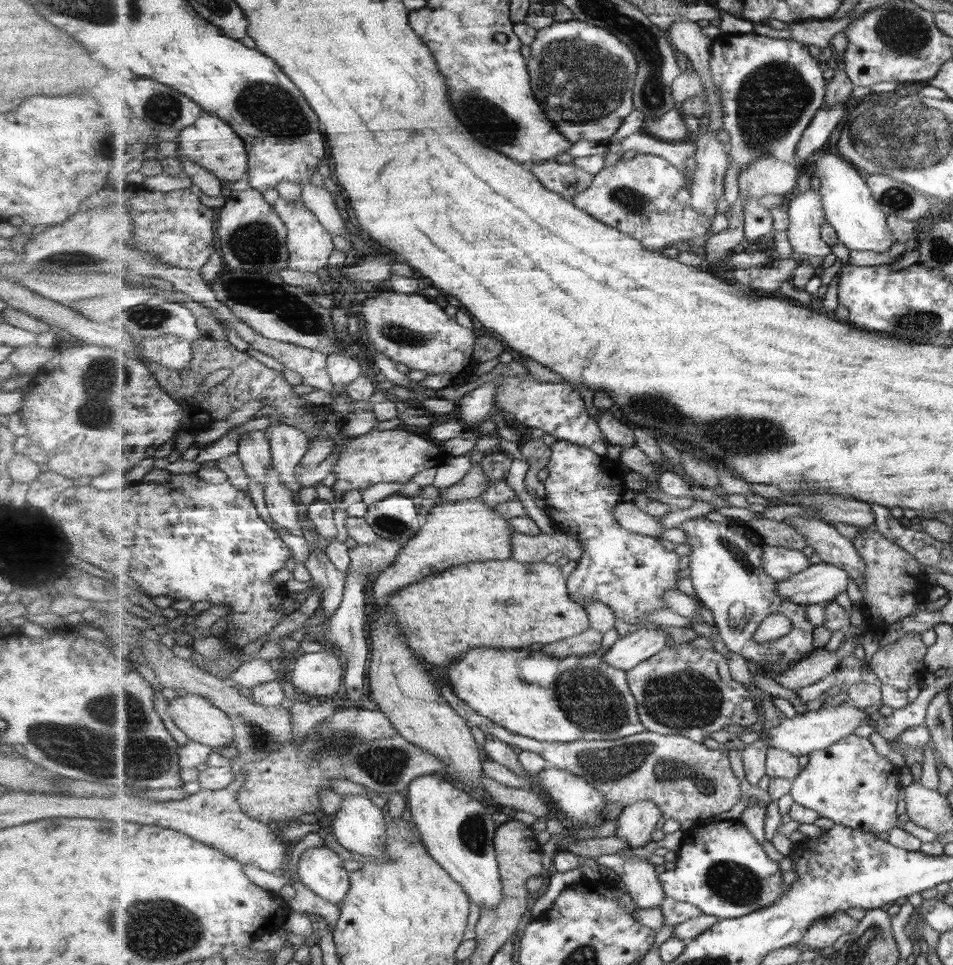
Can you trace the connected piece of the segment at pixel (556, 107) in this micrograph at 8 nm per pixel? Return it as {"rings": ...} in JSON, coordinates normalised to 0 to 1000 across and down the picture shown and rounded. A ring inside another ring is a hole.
{"rings":[[[608,20],[582,23],[565,32],[553,61],[559,97],[573,120],[599,147],[640,147],[660,118],[667,114],[664,99],[671,62],[662,50],[638,30]]]}

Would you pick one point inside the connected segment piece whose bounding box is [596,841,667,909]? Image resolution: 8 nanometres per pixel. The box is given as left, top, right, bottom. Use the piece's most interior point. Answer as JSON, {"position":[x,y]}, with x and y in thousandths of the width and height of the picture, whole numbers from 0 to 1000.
{"position":[673,910]}

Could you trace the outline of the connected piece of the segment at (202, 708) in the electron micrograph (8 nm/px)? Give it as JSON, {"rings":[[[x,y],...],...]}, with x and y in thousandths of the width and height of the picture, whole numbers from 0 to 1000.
{"rings":[[[209,720],[183,722],[174,736],[197,767],[225,776],[246,771],[248,760],[240,740],[221,725]]]}

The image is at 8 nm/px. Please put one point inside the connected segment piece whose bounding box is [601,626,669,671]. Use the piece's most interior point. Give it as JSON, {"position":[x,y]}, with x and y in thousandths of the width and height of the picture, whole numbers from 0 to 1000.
{"position":[660,675]}

